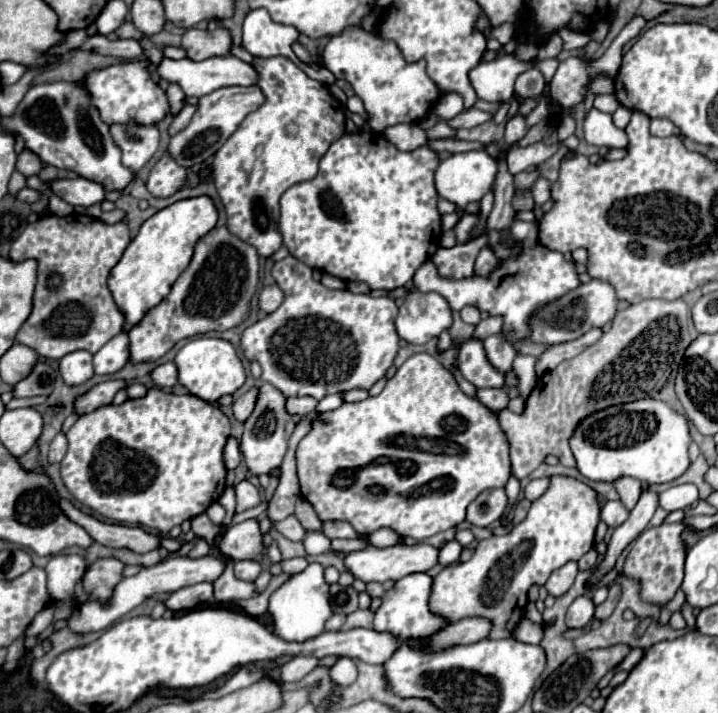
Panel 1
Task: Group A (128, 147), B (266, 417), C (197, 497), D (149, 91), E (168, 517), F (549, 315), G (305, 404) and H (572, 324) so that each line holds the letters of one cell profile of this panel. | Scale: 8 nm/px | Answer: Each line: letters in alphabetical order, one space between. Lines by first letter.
A
B
C E
D
F H
G

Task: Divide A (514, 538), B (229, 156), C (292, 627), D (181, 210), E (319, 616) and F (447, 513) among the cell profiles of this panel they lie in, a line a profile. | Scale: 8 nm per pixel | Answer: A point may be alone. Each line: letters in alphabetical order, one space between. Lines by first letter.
A
B
C E
D
F

